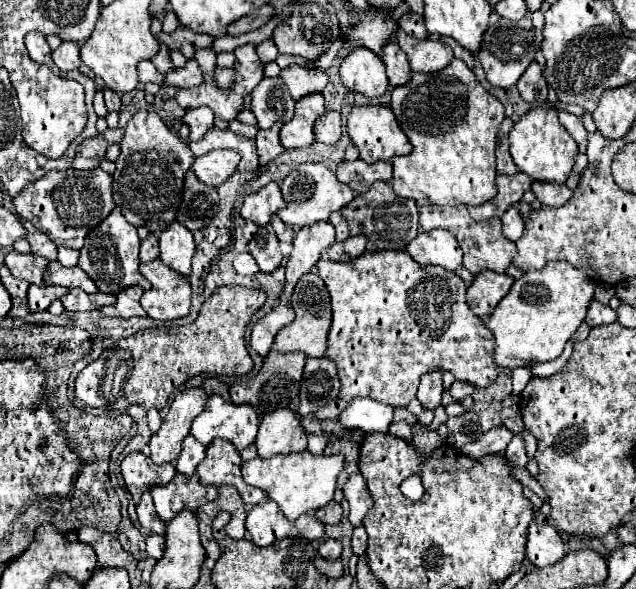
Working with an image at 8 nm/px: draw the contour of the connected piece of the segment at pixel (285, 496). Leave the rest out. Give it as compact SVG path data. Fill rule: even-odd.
M309 451L291 453L291 455L275 455L271 459L255 457L241 465L241 473L245 483L253 487L261 487L269 493L273 501L277 501L279 509L285 513L289 521L295 521L299 515L315 511L327 505L333 499L337 475L343 469L343 455L311 455Z

